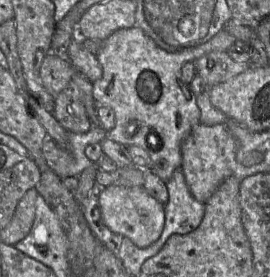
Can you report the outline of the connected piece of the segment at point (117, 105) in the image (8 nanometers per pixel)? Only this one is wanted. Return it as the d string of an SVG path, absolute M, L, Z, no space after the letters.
M137 26L115 31L102 41L96 57L102 66L103 75L93 82L96 103L110 107L115 113L116 124L107 132L107 137L124 146L142 148L153 162L152 172L164 182L168 181L181 166L184 140L201 123L196 96L182 81L182 66L188 61L194 64L194 60L213 51L227 52L236 41L235 36L220 30L202 45L170 53L160 48Z

